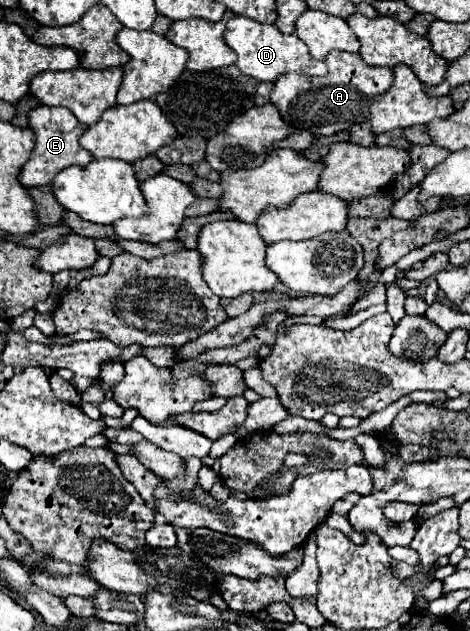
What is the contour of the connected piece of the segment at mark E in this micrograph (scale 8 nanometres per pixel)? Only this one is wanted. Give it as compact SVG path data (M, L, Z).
M38 106L28 112L28 126L34 132L34 150L30 154L30 160L22 166L22 172L18 174L22 186L32 188L32 186L50 184L60 170L74 166L74 164L86 166L90 160L94 160L90 152L78 144L78 138L86 128L76 120L76 116L70 110L62 106L60 108Z

